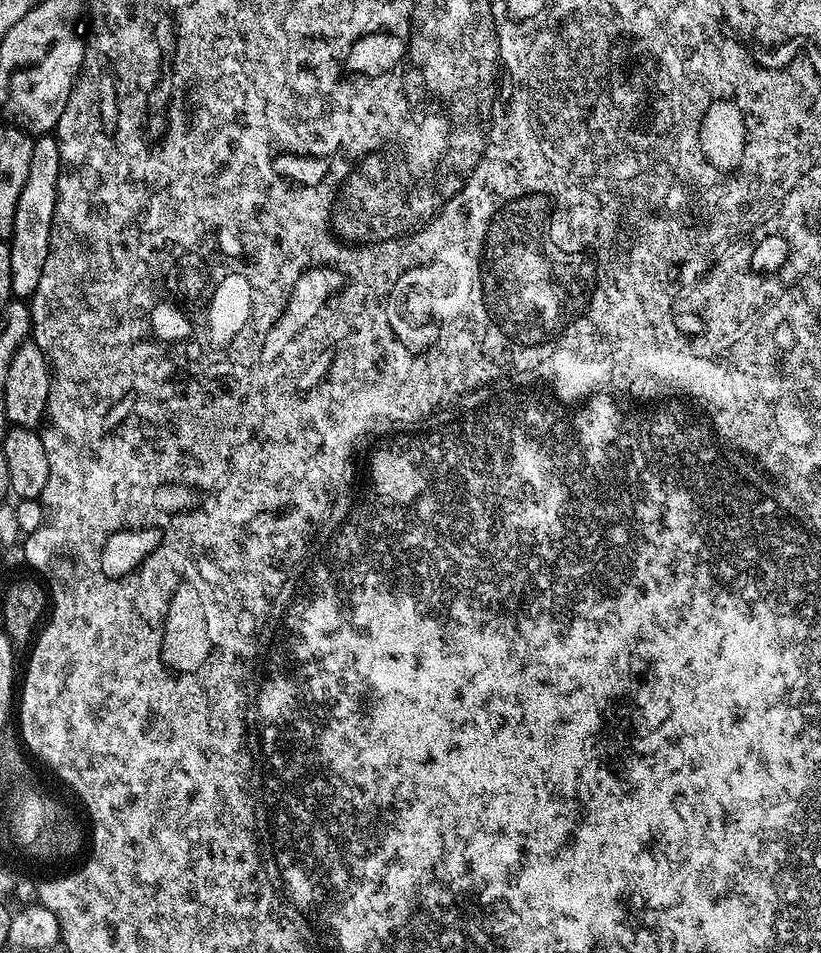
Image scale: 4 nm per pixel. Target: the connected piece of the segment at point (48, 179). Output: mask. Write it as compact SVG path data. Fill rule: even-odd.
M37 135L32 141L30 170L26 174L26 186L22 186L22 194L18 194L18 210L14 214L10 237L10 286L13 297L31 298L38 290L38 282L42 282L42 266L46 266L46 254L50 246L60 166L60 151L55 135Z

